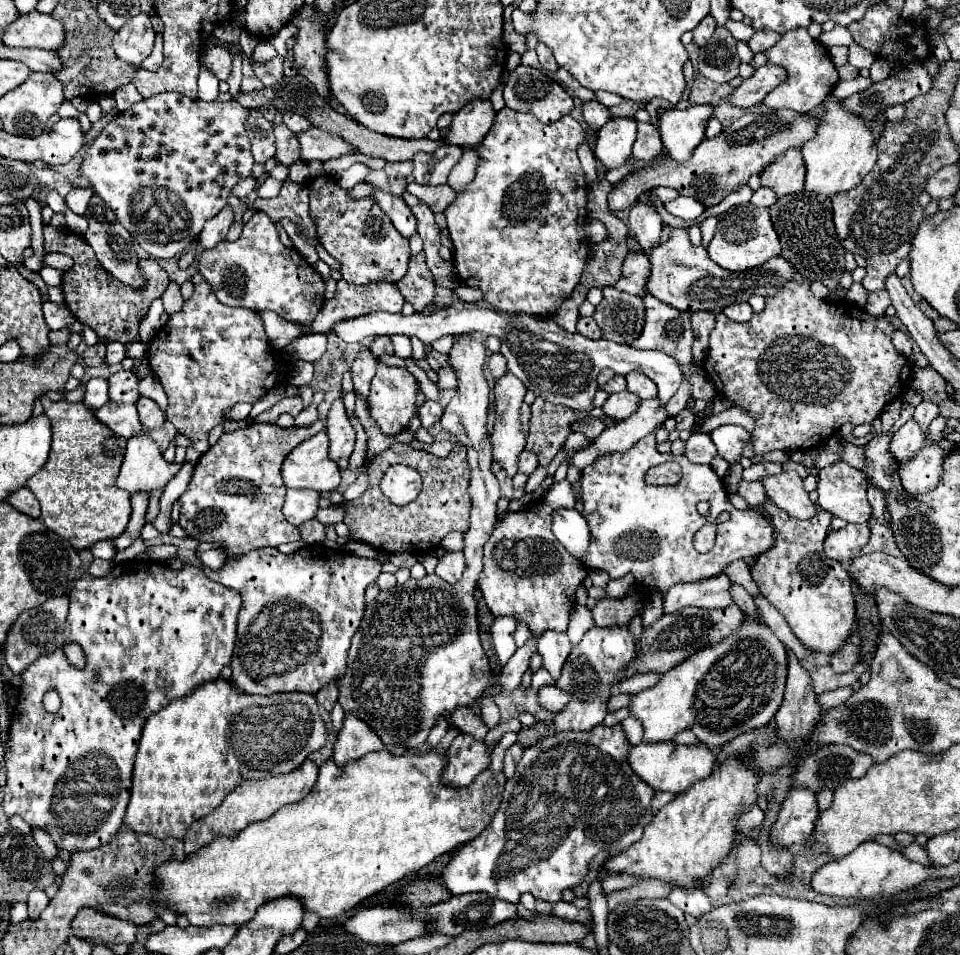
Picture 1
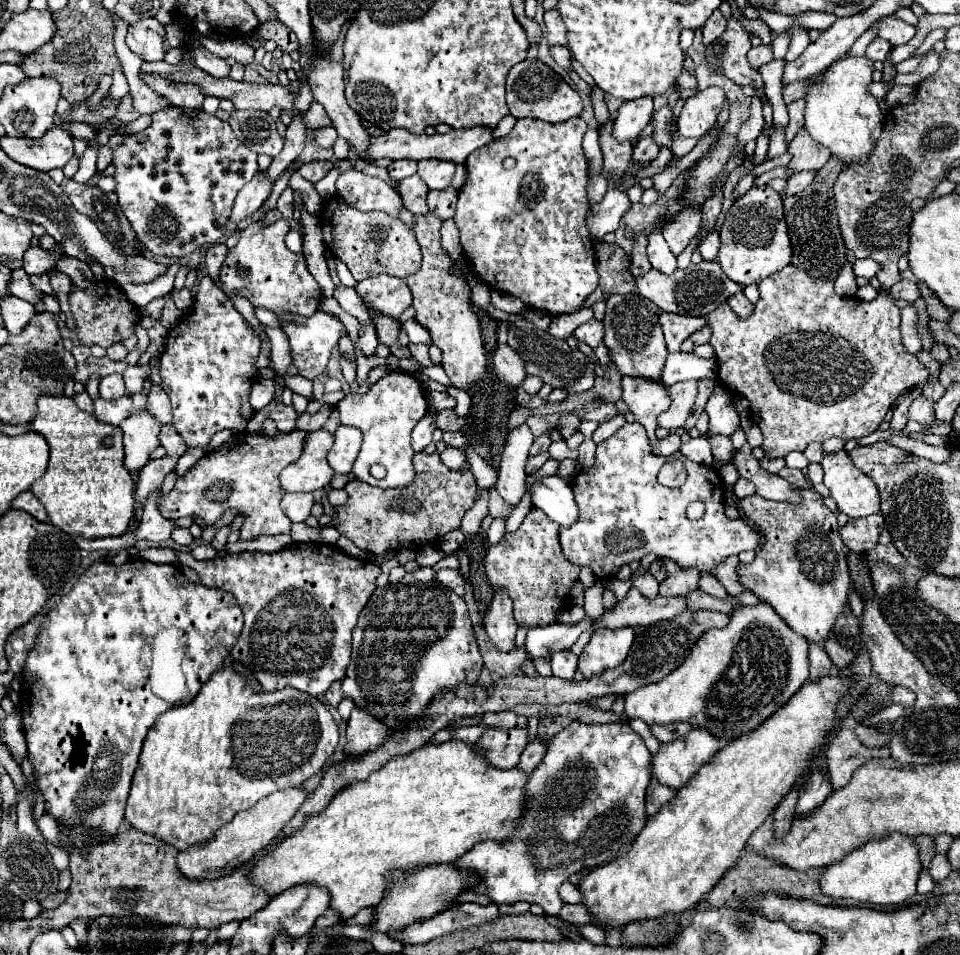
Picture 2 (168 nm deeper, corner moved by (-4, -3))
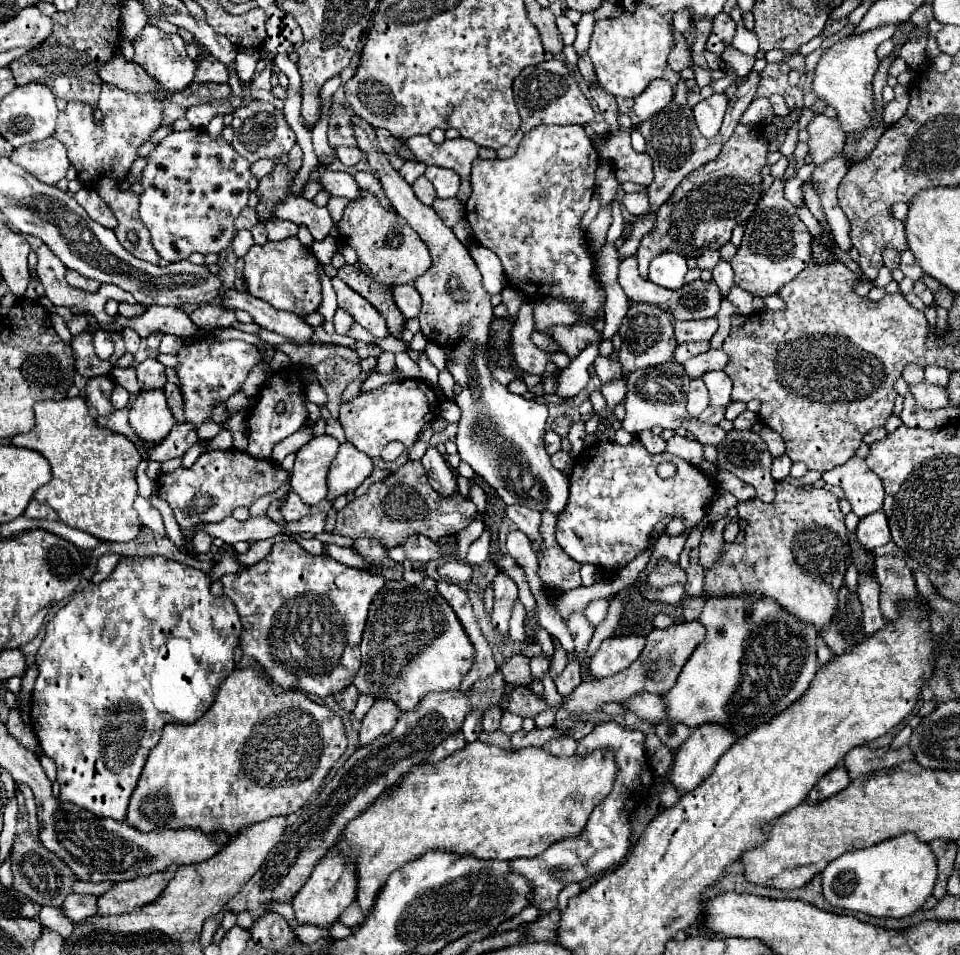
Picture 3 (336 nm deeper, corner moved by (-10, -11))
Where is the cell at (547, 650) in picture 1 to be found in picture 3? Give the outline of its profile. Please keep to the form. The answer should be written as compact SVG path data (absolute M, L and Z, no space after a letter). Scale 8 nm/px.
M570 660L566 664L566 668L564 668L564 672L558 676L556 688L558 688L558 692L562 696L568 696L580 682L582 682L582 678L580 678L580 664L578 664L578 660Z

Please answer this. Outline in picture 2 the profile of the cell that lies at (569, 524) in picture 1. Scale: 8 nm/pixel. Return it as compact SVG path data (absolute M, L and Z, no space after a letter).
M544 476L528 486L532 506L542 510L560 526L570 526L578 520L578 508L570 482L560 476Z

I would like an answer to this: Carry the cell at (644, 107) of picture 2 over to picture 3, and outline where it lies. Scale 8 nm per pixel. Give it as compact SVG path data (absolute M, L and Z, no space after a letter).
M654 80L654 84L650 84L642 96L634 98L634 116L638 120L638 124L648 122L654 114L658 114L660 110L664 110L672 100L672 86L666 80Z

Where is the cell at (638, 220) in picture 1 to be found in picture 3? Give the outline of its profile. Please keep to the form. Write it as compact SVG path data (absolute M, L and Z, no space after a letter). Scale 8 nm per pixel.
M662 252L660 256L656 256L650 262L650 272L648 278L662 286L662 288L670 288L670 290L678 290L684 284L684 276L686 276L686 258L676 254L676 252Z

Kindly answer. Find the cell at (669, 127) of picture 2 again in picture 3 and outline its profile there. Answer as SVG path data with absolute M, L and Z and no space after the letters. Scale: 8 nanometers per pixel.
M752 70L746 78L742 78L738 82L738 92L736 98L732 102L728 102L728 112L724 116L724 124L720 128L720 132L712 138L706 140L702 138L702 134L698 132L698 126L694 124L694 116L692 116L692 108L686 102L686 94L690 92L686 88L686 84L680 80L676 86L676 94L672 98L672 102L658 112L658 116L654 116L654 120L648 120L646 124L640 124L640 132L646 138L646 152L652 156L654 160L654 180L648 186L648 198L650 198L650 212L656 212L674 192L674 188L682 182L684 176L688 176L692 170L700 168L702 164L714 160L722 148L722 144L728 140L728 136L734 132L734 128L738 126L738 120L742 116L742 112L750 106L754 92L760 84L760 72Z

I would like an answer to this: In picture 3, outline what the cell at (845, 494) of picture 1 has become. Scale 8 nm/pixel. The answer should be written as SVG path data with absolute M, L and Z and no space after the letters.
M852 456L846 464L836 466L822 474L826 484L840 486L846 494L846 500L852 504L852 512L858 518L874 514L882 508L884 486L882 480L868 470L866 462L858 456Z

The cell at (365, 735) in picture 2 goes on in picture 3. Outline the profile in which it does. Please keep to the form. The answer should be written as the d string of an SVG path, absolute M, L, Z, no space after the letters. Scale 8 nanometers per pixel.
M390 700L374 702L374 706L362 718L362 726L358 734L360 746L372 744L376 738L388 734L396 726L396 718L398 718L398 710L394 708L394 704L390 704Z

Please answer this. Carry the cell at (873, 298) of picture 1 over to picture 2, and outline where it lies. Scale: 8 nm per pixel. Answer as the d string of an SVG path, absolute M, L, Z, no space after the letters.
M900 280L900 282L896 282L896 284L892 286L890 296L892 296L892 298L902 298L902 300L906 300L906 302L914 302L914 300L920 296L920 292L918 292L916 282Z

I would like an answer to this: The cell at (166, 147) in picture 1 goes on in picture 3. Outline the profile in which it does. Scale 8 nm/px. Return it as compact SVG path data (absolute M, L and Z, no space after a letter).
M190 128L180 132L170 132L148 156L146 166L142 170L140 184L144 192L140 194L140 220L150 230L154 250L166 262L186 260L192 252L200 254L220 254L224 252L234 236L234 222L240 216L242 208L248 206L248 182L252 178L250 162L242 158L224 136L210 136L204 128Z

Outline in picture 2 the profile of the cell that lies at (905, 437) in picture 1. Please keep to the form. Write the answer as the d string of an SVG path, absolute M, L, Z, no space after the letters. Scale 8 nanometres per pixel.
M922 394L910 404L910 420L930 424L934 420L934 402L924 398Z

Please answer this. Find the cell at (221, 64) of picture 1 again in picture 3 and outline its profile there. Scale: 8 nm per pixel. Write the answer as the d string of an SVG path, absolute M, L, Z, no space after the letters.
M214 56L202 58L198 62L196 76L194 76L194 80L198 80L198 82L218 82L218 84L228 82L228 78L230 78L230 74L228 74L226 66L220 60L216 60Z

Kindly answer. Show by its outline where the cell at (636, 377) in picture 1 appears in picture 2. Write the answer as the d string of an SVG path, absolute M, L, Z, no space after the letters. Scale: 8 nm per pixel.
M640 294L612 296L610 300L606 300L606 304L604 346L614 354L614 364L618 366L620 374L658 380L660 368L664 368L664 360L668 356L660 328L660 308L656 308L656 304L652 304L650 300L644 300Z

